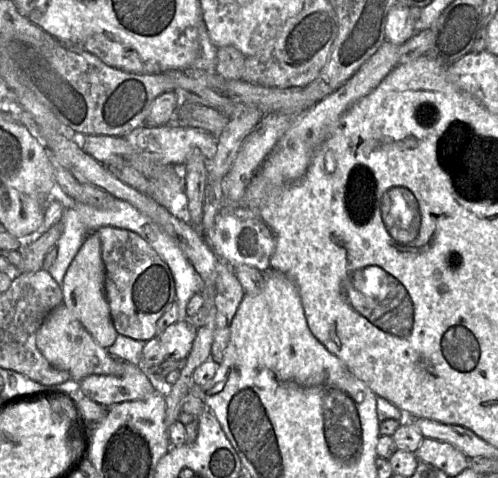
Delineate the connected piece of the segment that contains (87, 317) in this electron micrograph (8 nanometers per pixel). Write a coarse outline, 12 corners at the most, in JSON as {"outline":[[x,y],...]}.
{"outline":[[97,231],[62,283],[63,303],[101,347],[118,335]]}

